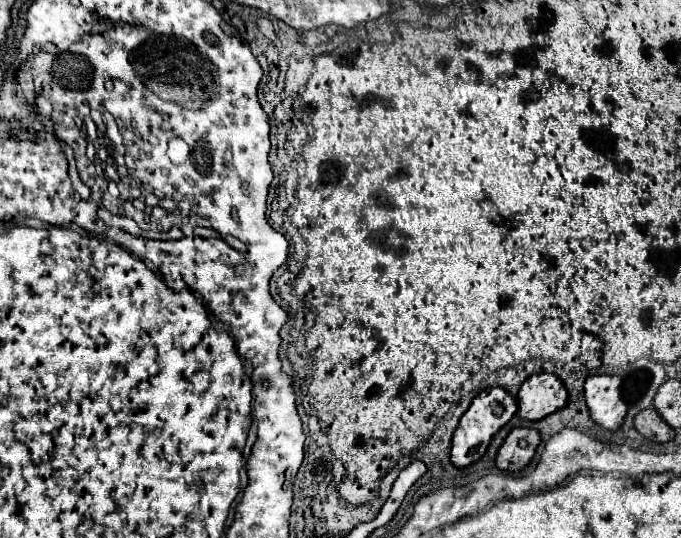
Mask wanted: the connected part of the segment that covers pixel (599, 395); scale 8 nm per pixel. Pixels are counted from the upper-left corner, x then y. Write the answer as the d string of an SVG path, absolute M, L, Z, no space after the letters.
M591 375L585 381L585 403L589 407L591 419L609 431L621 427L627 405L621 399L621 379L611 375Z

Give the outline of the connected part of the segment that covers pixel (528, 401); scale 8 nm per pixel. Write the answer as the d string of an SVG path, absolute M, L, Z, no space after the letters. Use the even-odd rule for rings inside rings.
M537 373L521 385L517 399L517 417L527 421L539 421L567 405L567 391L555 375Z

